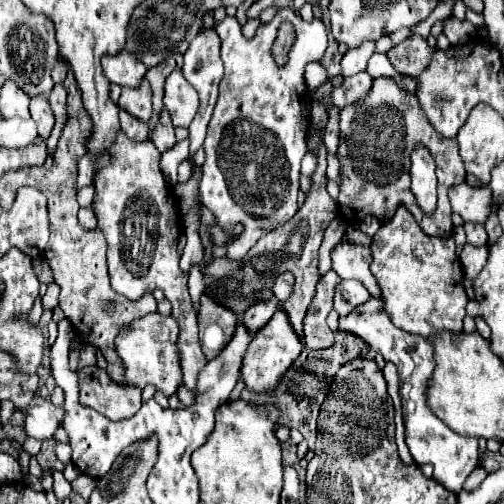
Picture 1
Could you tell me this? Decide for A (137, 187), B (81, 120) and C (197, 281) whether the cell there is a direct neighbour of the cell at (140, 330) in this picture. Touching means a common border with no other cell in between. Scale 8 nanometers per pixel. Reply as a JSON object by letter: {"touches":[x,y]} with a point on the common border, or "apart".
{"A":{"touches":[178,347]},"B":{"touches":[116,349]},"C":"apart"}

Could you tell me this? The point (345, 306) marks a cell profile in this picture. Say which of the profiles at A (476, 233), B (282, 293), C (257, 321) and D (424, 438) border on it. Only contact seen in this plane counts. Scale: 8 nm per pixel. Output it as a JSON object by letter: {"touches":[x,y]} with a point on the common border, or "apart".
{"A":"apart","B":"apart","C":"apart","D":{"touches":[355,308]}}

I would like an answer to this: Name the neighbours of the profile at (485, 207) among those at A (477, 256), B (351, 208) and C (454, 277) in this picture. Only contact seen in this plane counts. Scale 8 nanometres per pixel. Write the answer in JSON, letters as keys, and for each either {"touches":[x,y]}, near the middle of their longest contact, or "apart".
{"A":"apart","B":{"touches":[448,197]},"C":"apart"}

